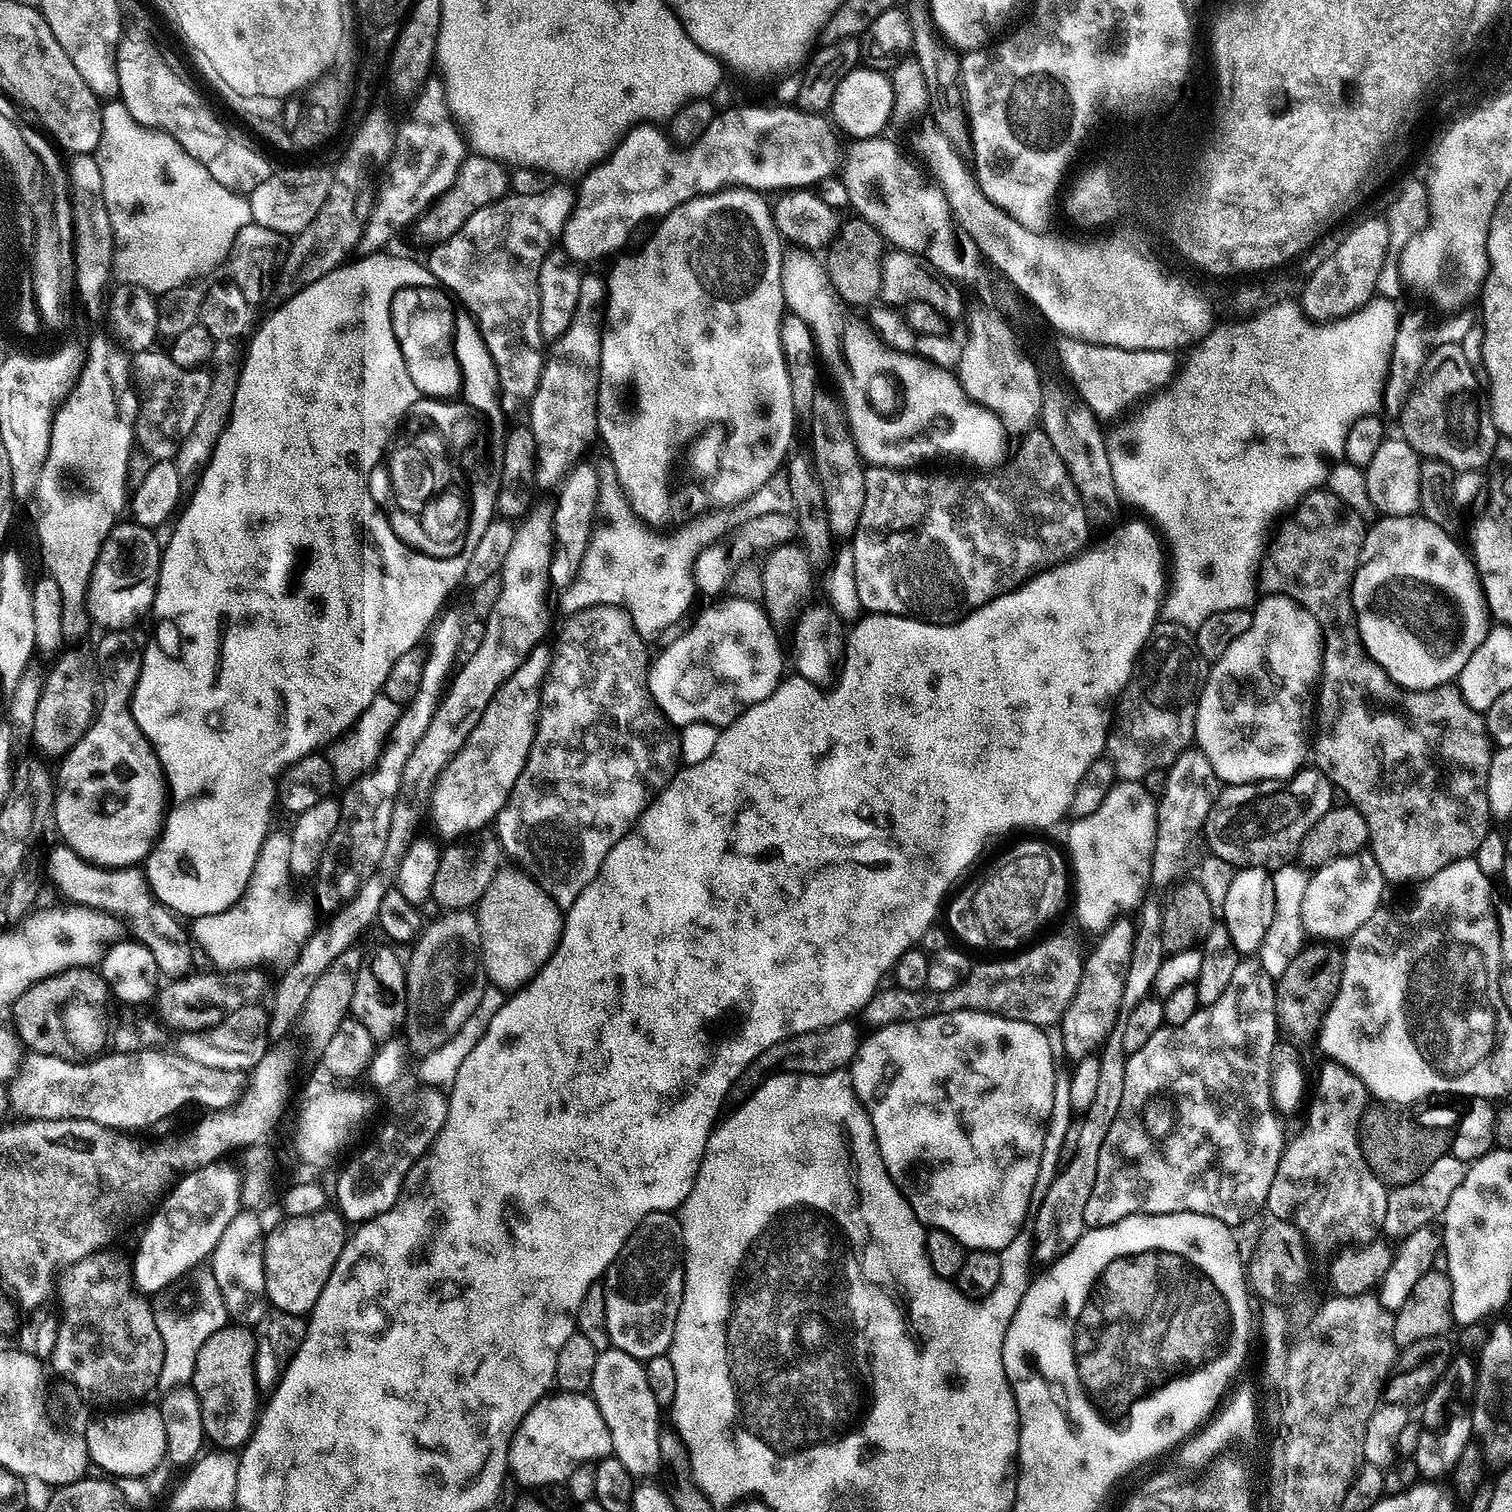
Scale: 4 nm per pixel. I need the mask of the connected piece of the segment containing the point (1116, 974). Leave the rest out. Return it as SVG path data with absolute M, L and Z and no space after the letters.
M1121 918L1102 933L1092 953L1087 953L1084 961L1084 973L1078 990L1064 1012L1064 1019L1059 1026L1062 1042L1065 1044L1065 1057L1077 1062L1084 1056L1099 1053L1108 1036L1114 1030L1122 1002L1124 975L1130 966L1132 943L1136 937L1137 925L1131 919Z

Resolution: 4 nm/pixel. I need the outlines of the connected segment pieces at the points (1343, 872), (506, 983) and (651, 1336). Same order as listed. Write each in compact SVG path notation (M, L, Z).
M1371 851L1355 852L1334 858L1309 875L1306 895L1302 897L1302 926L1309 937L1320 942L1344 942L1353 936L1382 906L1386 881Z
M501 866L496 871L490 886L486 886L486 894L482 894L479 904L475 905L474 913L480 932L484 970L488 973L489 981L503 990L523 988L534 979L538 970L542 970L542 966L554 954L564 928L562 910L552 900L552 896L546 894L539 882L519 866Z
M655 1212L645 1218L626 1242L615 1265L617 1296L609 1295L604 1310L606 1336L612 1339L611 1347L625 1352L635 1360L646 1362L655 1356L665 1355L676 1339L676 1323L680 1299L684 1297L684 1261L686 1253L682 1247L679 1219L671 1212Z

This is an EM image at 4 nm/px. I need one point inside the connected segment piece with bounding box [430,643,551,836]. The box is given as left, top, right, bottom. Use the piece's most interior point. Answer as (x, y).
(470, 791)

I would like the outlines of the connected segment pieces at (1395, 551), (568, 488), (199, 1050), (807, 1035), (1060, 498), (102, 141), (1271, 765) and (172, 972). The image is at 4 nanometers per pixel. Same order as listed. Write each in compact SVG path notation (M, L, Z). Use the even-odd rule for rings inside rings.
M1417 514L1414 516L1384 516L1383 518L1377 519L1375 523L1371 525L1364 533L1364 545L1360 551L1360 565L1356 568L1356 573L1352 579L1352 605L1356 611L1356 625L1360 631L1360 637L1364 643L1364 649L1370 654L1370 658L1374 658L1374 662L1378 662L1378 666L1382 666L1382 670L1386 670L1386 674L1392 679L1395 684L1402 686L1403 688L1409 688L1410 690L1430 690L1431 688L1437 688L1443 684L1452 684L1457 679L1462 670L1462 666L1466 666L1466 662L1470 662L1470 654L1474 654L1474 650L1478 650L1478 646L1486 638L1488 629L1490 627L1490 613L1488 611L1488 604L1484 600L1484 588L1480 585L1480 576L1476 573L1475 563L1467 551L1464 552L1460 549L1458 541L1452 537L1453 533L1447 528L1438 526L1434 522L1427 520L1423 514Z
M580 462L567 473L563 481L564 493L560 501L555 501L552 525L556 528L556 547L552 552L551 583L557 584L557 589L563 590L576 577L576 569L580 567L582 558L586 554L588 538L592 533L592 526L596 517L597 474L596 464Z
M255 1002L235 1007L223 1018L217 1019L214 1027L202 1032L187 1032L181 1038L178 1051L191 1061L202 1062L221 1070L247 1073L268 1053L270 1047L269 1009Z
M847 1020L834 1026L826 1026L822 1030L810 1030L802 1034L787 1036L782 1042L774 1042L774 1046L766 1046L744 1073L732 1085L731 1099L742 1102L768 1076L779 1071L797 1072L798 1074L830 1074L845 1069L856 1057L859 1048L858 1034L853 1021Z
M1042 430L1023 433L1020 445L1015 445L1010 459L991 474L976 474L973 480L959 480L956 476L931 476L924 470L901 470L898 468L865 467L866 498L858 518L856 531L850 536L850 551L854 560L854 577L857 578L858 598L861 599L863 611L868 614L881 612L887 616L911 616L914 620L925 620L928 624L954 624L964 619L969 612L989 604L1007 592L1013 592L1021 584L1025 584L1040 572L1046 572L1055 564L1063 564L1065 560L1079 556L1089 547L1088 531L1090 525L1086 518L1086 510L1082 506L1082 498L1078 498L1078 490L1066 470L1066 462L1058 458L1058 450L1050 443L1050 438Z
M128 106L106 108L103 109L103 114L102 130L95 149L98 154L98 166L102 166L102 206L106 210L106 226L110 230L108 264L110 269L112 268L113 274L117 276L117 281L120 284L142 286L142 290L146 290L146 294L150 294L153 298L165 294L166 291L175 290L180 286L207 284L210 278L214 278L214 274L227 269L230 246L234 246L234 238L238 238L238 234L242 229L249 227L247 203L240 203L230 198L218 186L217 179L214 178L210 170L197 158L192 158L190 154L186 154L182 146L160 124L143 121Z
M1279 594L1261 595L1251 613L1250 630L1234 638L1226 646L1226 654L1207 669L1204 689L1196 704L1195 745L1206 754L1216 777L1225 785L1287 780L1305 767L1304 759L1310 756L1314 693L1324 662L1324 639L1318 622L1300 601Z
M58 844L50 856L47 855L46 874L67 901L102 909L123 918L129 924L133 939L147 946L154 954L154 962L165 979L182 979L191 973L194 946L189 931L167 907L156 901L150 882L141 869L134 866L101 868L77 856L68 845Z

